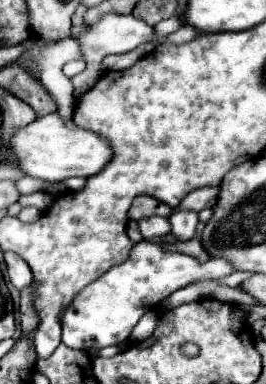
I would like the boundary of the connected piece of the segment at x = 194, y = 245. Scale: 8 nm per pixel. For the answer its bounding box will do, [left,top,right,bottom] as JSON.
[161,238,209,260]

